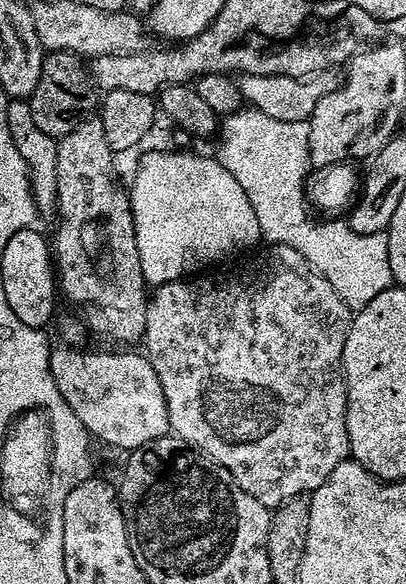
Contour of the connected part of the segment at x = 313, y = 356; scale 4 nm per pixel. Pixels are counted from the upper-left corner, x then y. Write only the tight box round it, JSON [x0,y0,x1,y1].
[143,245,351,507]

